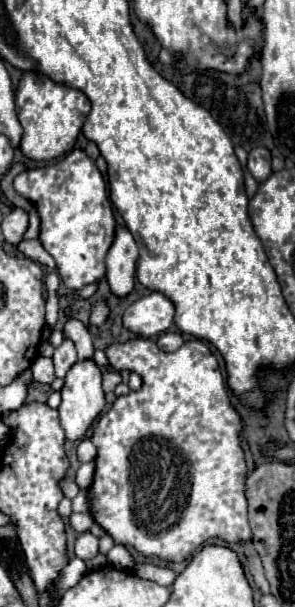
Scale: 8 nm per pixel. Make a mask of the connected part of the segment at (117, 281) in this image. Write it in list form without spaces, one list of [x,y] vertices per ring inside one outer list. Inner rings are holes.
[[[126,228],[116,230],[114,244],[106,256],[106,280],[116,298],[126,298],[134,290],[134,272],[138,260],[138,246]]]

